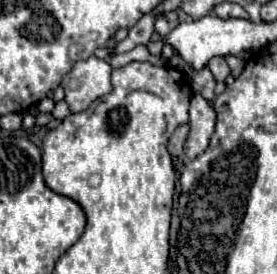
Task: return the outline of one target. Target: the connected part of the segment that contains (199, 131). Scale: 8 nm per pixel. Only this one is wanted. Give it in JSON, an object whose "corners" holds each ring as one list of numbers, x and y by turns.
{"corners":[[194,93,190,101,190,131,188,131,186,145,184,145,186,155,190,159,204,153,214,133,214,125,216,125,216,113,212,105,200,93]]}

